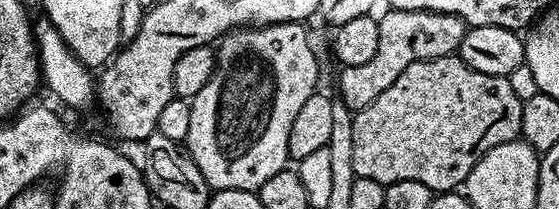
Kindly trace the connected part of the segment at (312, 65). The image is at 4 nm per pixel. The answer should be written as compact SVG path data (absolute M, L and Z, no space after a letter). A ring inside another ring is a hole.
M264 23L262 25L252 25L249 27L236 27L233 31L228 31L221 40L221 46L227 51L220 50L217 55L218 70L212 75L211 80L203 86L201 93L197 93L195 98L190 100L191 112L189 113L189 133L185 140L185 150L190 155L192 161L201 169L201 177L214 190L221 189L245 189L246 191L258 191L273 173L284 170L289 163L289 129L293 129L293 120L297 117L301 105L309 101L309 97L316 94L319 83L319 59L315 56L315 51L311 48L311 39L307 36L306 26L303 23ZM246 47L263 47L263 55L256 59L251 59L251 55L246 51Z

